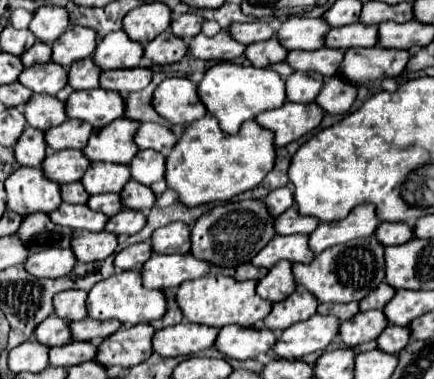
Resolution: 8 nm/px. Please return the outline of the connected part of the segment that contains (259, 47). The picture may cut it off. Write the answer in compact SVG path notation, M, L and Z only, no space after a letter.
M269 38L267 42L259 42L259 44L249 44L245 50L247 60L257 66L257 68L267 68L269 64L277 64L277 62L285 62L289 50L285 50L285 46L279 46L277 38Z

